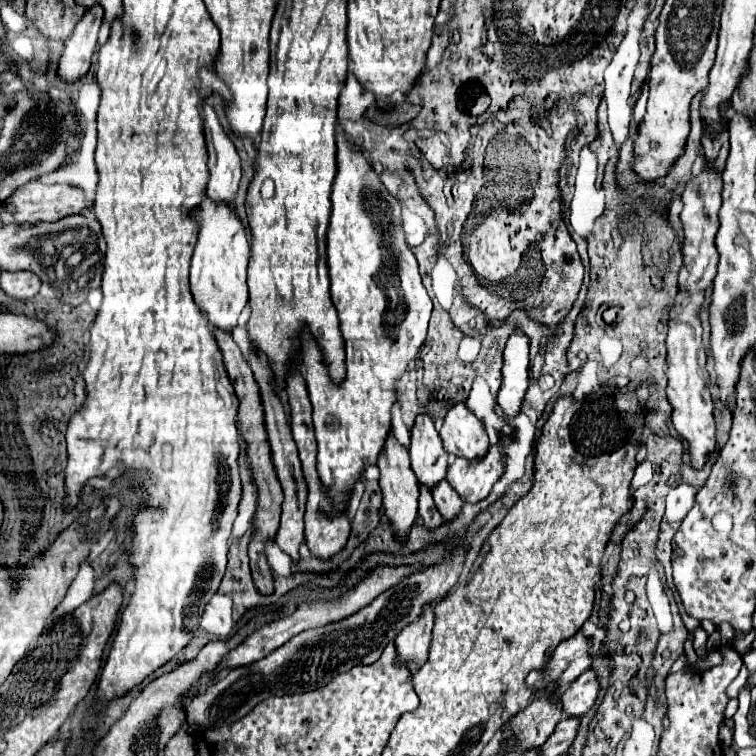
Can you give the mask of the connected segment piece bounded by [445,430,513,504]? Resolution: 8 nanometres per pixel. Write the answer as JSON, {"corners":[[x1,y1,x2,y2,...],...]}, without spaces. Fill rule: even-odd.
{"corners":[[501,430,499,444,491,446,487,456,479,462,467,462,465,458,455,458,447,468,447,482,449,486,469,504,477,504,491,492,493,484,503,474,503,448,511,444,513,438,509,430]]}

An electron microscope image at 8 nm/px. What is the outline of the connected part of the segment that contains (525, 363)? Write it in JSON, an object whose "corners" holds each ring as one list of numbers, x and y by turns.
{"corners":[[515,332,503,352,503,386,497,402,505,414,505,422,511,424,521,410,521,402,529,388,529,340,523,332]]}

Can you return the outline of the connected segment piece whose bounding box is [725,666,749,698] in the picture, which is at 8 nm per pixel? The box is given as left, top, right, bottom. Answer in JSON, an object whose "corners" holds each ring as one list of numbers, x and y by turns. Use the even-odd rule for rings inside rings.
{"corners":[[743,666,743,668,741,668,741,672,739,672,739,676,737,676,729,686,727,686,727,690,725,690,727,698,737,698,739,690,745,686,747,678,749,678,749,670,747,670,747,666]]}

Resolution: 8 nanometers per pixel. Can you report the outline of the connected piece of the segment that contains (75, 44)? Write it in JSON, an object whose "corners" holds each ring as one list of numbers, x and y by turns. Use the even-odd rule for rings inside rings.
{"corners":[[91,6,77,22,73,34,65,42,65,52,59,62,59,78,65,82,81,80,91,64,91,56,97,46,97,32,103,20,103,8]]}

